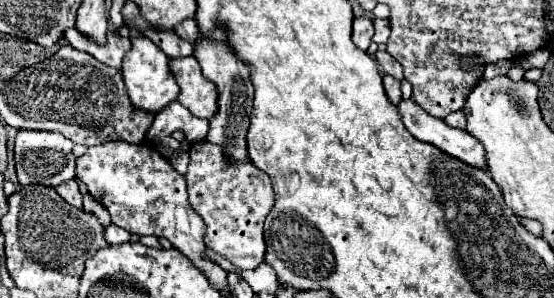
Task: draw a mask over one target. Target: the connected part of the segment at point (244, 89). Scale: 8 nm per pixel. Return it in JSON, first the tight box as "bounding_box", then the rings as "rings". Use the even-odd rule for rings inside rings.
{"bounding_box":[193,30,253,164],"rings":[[[215,30],[213,34],[199,34],[199,42],[195,46],[193,56],[199,60],[201,70],[205,74],[205,78],[209,78],[219,92],[219,100],[217,100],[217,114],[209,120],[211,128],[207,134],[207,142],[217,144],[225,158],[233,164],[233,162],[251,162],[249,158],[249,150],[247,150],[247,130],[249,130],[249,110],[251,110],[251,102],[253,102],[253,86],[249,82],[249,70],[247,66],[233,54],[233,50],[225,44],[225,32],[223,30]]]}

